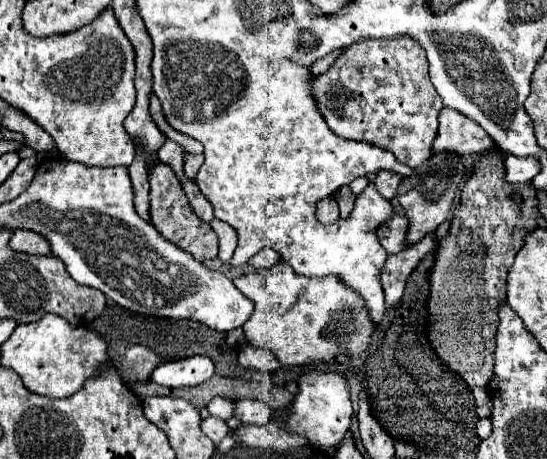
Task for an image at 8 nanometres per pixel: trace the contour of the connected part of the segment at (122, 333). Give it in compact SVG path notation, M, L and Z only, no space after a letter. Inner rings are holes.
M114 306L114 308L106 308L94 322L90 322L88 328L106 340L108 356L116 362L126 384L148 382L152 370L158 364L186 358L186 356L196 356L196 354L210 356L212 362L216 364L216 374L220 374L220 376L250 378L250 370L246 370L238 364L238 350L226 346L226 334L210 330L208 326L198 324L198 322L142 316L142 314L124 310L120 306ZM130 346L134 346L134 368L130 368L130 362L126 364L126 352ZM140 376L144 376L144 380L140 380Z

